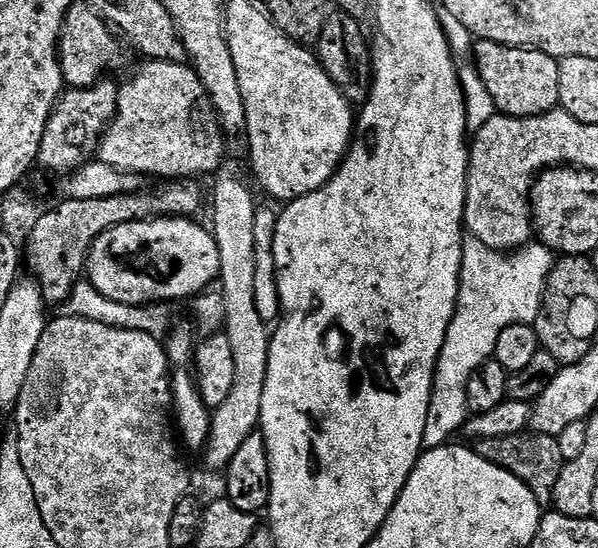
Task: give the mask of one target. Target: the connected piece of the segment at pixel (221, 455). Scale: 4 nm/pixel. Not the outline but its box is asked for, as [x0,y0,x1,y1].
[205,171,272,472]

